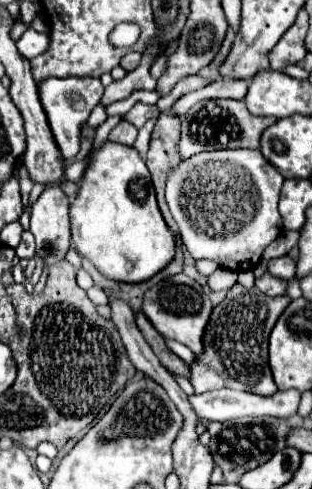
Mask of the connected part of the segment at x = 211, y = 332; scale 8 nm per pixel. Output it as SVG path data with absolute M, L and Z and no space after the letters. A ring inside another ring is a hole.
M235 284L227 292L227 298L213 308L203 334L203 352L189 366L189 380L195 388L195 394L203 394L215 388L233 388L261 396L275 394L277 386L273 382L271 368L267 362L267 344L271 328L275 326L283 310L289 306L289 302L289 296L269 298L257 288L247 290L241 284Z

